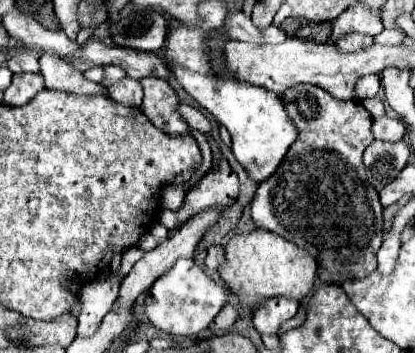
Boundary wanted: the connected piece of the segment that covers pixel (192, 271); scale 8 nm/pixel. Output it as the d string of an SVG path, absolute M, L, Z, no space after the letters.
M180 258L166 274L162 274L152 286L146 296L146 316L150 322L174 336L190 336L208 330L216 314L228 302L228 288L212 280L204 268L194 262L192 258Z

